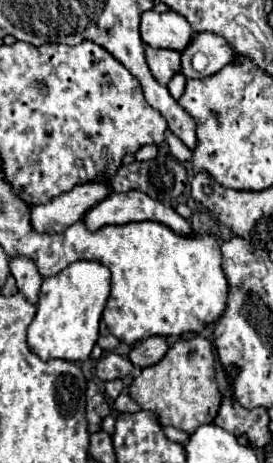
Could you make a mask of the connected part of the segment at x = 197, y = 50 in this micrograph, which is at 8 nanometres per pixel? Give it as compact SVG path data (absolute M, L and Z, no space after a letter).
M202 31L196 33L190 41L190 47L182 51L182 73L190 79L202 79L206 75L218 73L224 65L234 59L234 51L228 43L214 33Z

